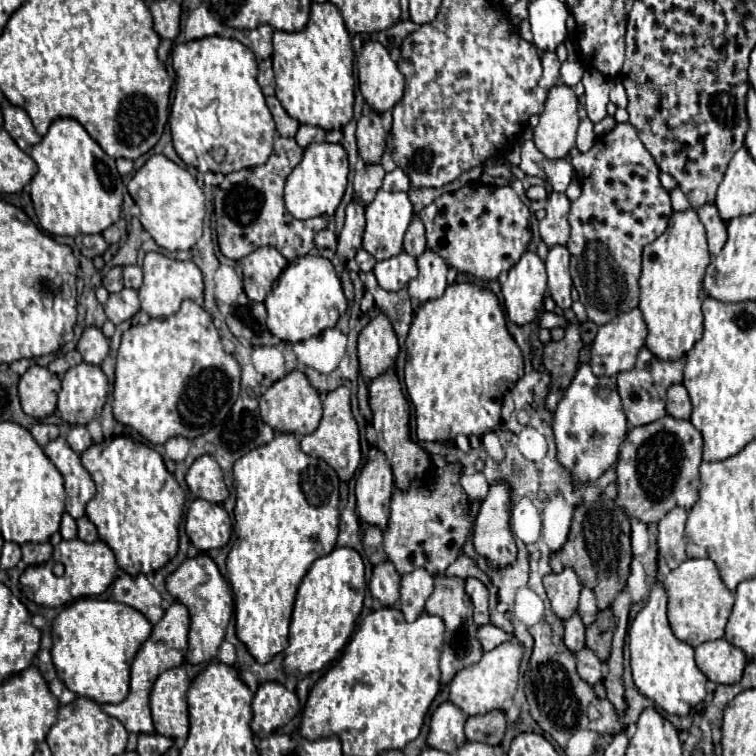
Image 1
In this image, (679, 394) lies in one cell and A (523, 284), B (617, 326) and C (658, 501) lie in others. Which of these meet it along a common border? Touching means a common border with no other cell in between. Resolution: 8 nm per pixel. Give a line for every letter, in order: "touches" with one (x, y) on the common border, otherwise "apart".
A: apart
B: apart
C: touches (677, 418)

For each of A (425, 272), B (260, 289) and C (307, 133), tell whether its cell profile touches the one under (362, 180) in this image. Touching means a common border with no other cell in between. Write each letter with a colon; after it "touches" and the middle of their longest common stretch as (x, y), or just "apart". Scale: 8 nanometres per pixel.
A: apart
B: apart
C: apart

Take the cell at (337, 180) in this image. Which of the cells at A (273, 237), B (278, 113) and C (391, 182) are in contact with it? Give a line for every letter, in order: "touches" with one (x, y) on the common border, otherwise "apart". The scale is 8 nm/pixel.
A: touches (284, 199)
B: apart
C: apart

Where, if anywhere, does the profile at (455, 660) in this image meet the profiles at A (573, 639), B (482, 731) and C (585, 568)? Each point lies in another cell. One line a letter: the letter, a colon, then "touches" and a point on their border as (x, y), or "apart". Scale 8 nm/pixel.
A: apart
B: apart
C: apart

